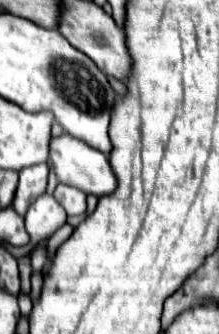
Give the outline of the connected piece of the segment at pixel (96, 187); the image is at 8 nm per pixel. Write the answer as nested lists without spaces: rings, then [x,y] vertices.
[[[62,134],[62,136],[50,140],[50,164],[52,164],[52,170],[60,184],[74,186],[74,188],[82,190],[84,194],[94,194],[98,198],[114,192],[116,178],[108,164],[108,158],[102,152],[86,146],[82,140],[74,138],[70,134]]]

